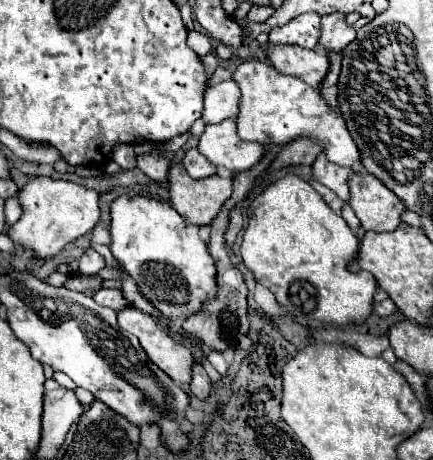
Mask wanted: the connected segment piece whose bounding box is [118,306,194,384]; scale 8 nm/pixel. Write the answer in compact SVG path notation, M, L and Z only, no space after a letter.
M126 306L118 310L118 324L140 340L148 358L172 380L184 384L190 382L190 366L194 362L192 352L186 346L176 344L164 328L158 328L158 322L150 314Z

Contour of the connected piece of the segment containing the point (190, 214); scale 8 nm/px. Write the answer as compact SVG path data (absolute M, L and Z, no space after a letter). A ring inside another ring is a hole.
M176 164L168 172L170 204L192 224L204 226L214 220L226 198L232 194L232 178L208 176L194 180L184 166Z

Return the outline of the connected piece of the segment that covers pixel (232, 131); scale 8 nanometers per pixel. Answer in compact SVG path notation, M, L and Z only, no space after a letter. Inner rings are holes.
M224 120L220 124L206 124L198 150L214 166L224 166L232 172L250 170L262 156L264 146L256 142L244 142L236 134L236 122Z

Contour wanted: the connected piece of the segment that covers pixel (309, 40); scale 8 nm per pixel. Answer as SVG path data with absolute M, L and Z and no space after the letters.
M306 12L288 24L270 30L270 44L298 44L302 48L316 48L320 36L320 16Z

